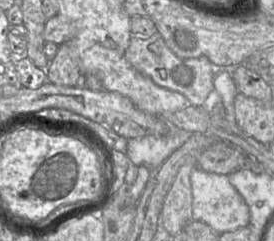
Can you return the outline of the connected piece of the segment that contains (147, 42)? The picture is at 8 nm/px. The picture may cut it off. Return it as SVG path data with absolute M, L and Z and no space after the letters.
M158 32L147 38L132 36L126 51L126 59L137 71L150 77L157 85L183 94L193 106L203 106L214 90L215 75L221 71L216 70L205 56L198 58L176 56Z

